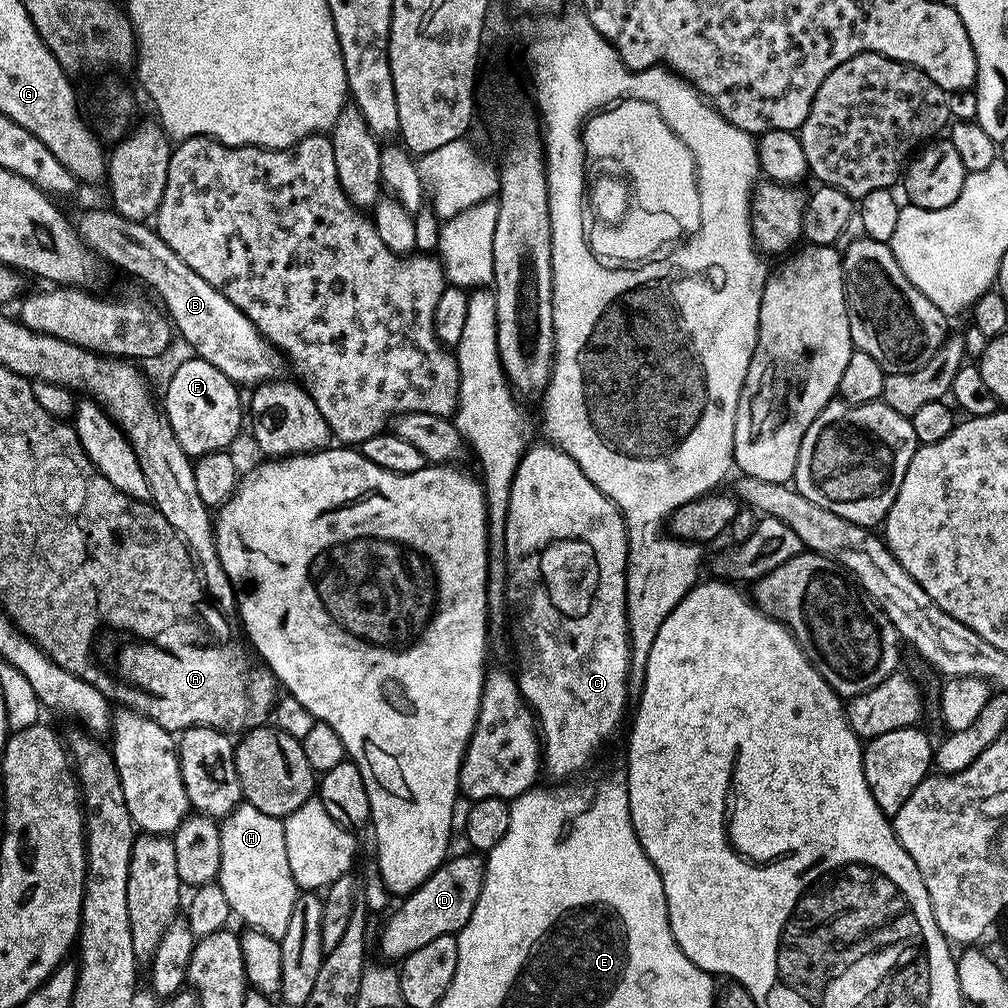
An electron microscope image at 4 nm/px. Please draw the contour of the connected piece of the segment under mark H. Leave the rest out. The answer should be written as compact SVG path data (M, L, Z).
M242 802L230 815L221 819L219 837L222 864L216 882L222 886L233 915L246 922L247 927L280 941L286 934L294 902L300 893L290 872L283 821Z

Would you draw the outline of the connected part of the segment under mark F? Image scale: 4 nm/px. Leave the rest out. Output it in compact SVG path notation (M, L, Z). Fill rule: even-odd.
M199 358L184 360L172 372L168 380L168 389L162 396L162 407L178 438L178 446L186 454L199 458L211 452L222 452L231 449L236 435L240 432L240 423L245 423L246 412L240 409L241 389L210 362Z

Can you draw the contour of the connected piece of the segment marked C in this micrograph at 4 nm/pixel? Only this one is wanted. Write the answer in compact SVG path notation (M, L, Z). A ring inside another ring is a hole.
M551 442L533 443L520 458L512 479L509 496L509 512L506 518L505 550L508 561L507 599L511 607L516 607L516 632L520 635L520 672L518 683L520 692L538 721L538 731L542 737L542 768L553 776L553 781L564 782L575 772L580 772L600 752L600 747L615 734L624 720L628 708L628 688L630 689L630 661L632 645L628 639L628 607L626 606L626 582L628 570L628 529L624 526L624 515L616 505L582 474L578 462L570 458Z

